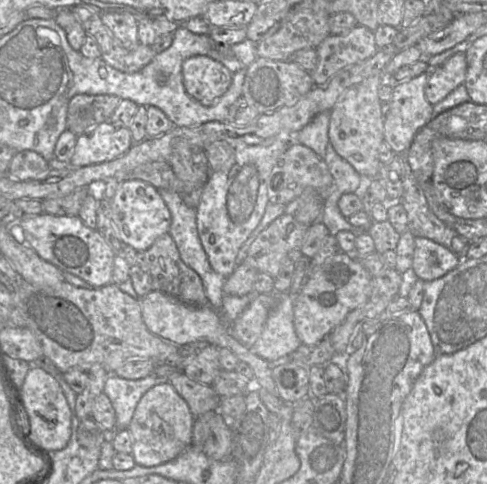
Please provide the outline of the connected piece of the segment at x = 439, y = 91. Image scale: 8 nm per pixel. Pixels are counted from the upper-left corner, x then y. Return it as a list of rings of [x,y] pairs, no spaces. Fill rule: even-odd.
[[[464,52],[448,58],[443,64],[430,69],[425,87],[427,100],[435,105],[442,101],[455,88],[464,84],[467,59]]]

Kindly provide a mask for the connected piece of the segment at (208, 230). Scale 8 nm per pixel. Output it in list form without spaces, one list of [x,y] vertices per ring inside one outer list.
[[[278,141],[270,146],[238,148],[220,170],[211,172],[195,209],[197,230],[209,263],[218,274],[228,277],[237,266],[240,248],[257,228],[270,202],[272,172],[288,146],[296,142]]]

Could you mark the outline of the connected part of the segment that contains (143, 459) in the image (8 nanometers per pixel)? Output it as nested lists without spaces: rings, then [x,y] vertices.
[[[169,381],[153,386],[140,399],[128,430],[133,437],[133,455],[137,465],[152,467],[178,457],[193,442],[193,426],[196,417],[188,403]]]

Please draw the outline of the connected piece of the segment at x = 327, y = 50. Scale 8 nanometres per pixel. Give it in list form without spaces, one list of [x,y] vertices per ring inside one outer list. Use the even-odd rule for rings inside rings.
[[[357,25],[345,34],[330,34],[315,49],[317,65],[310,73],[315,85],[323,86],[340,70],[375,55],[378,47],[374,32]]]

